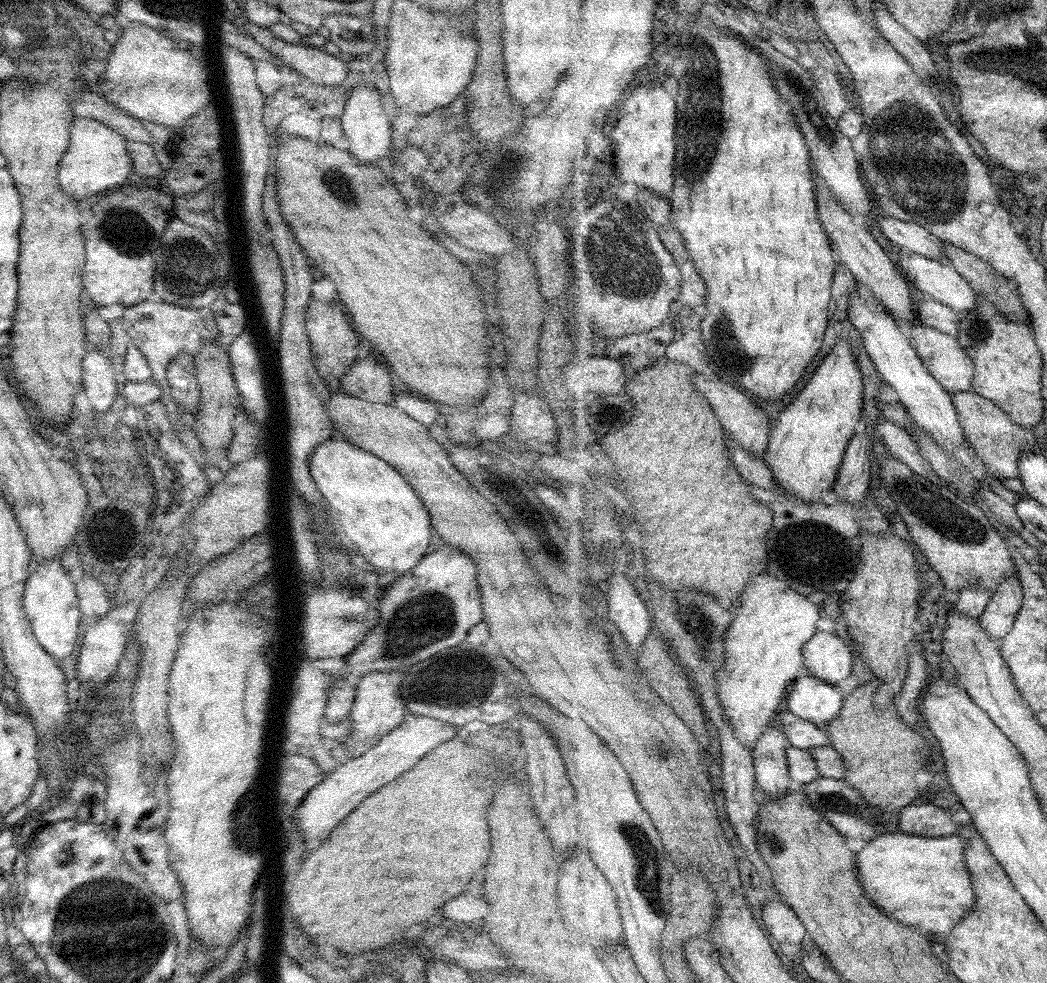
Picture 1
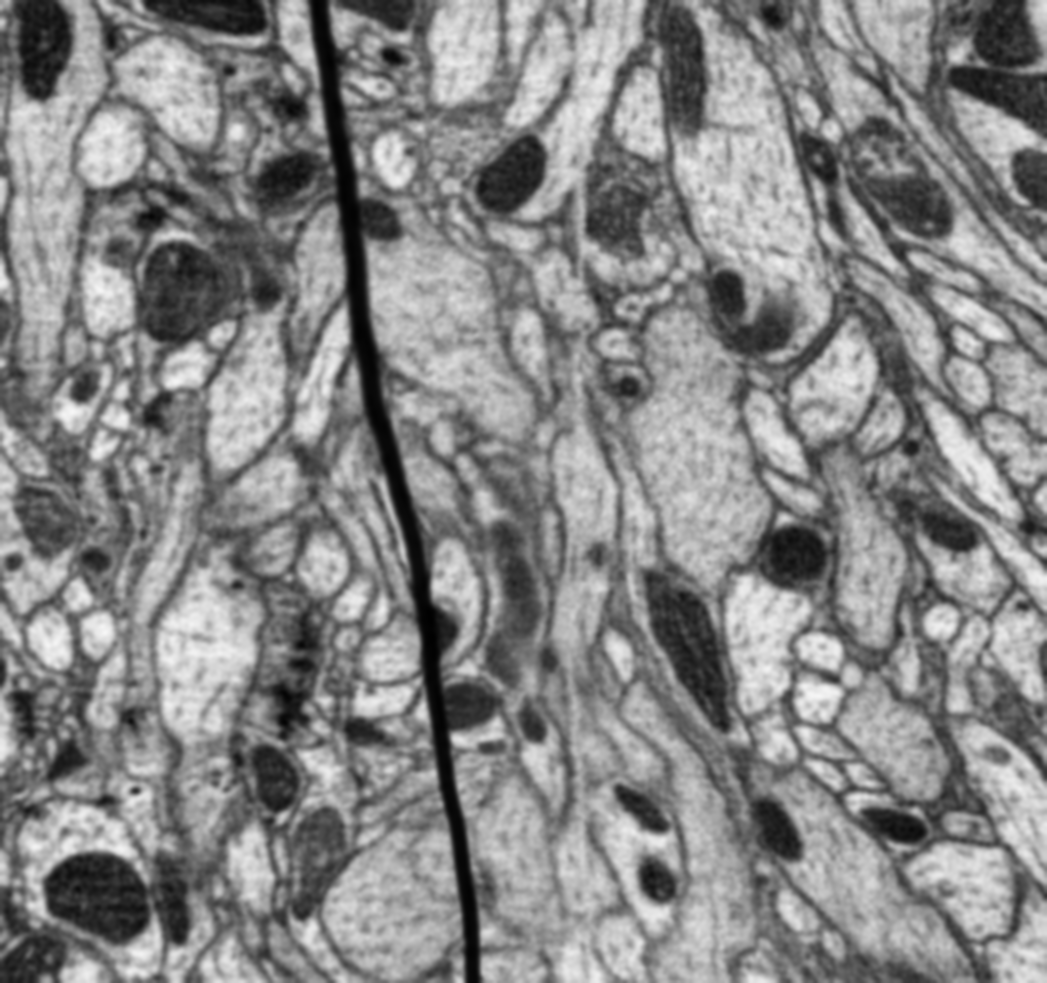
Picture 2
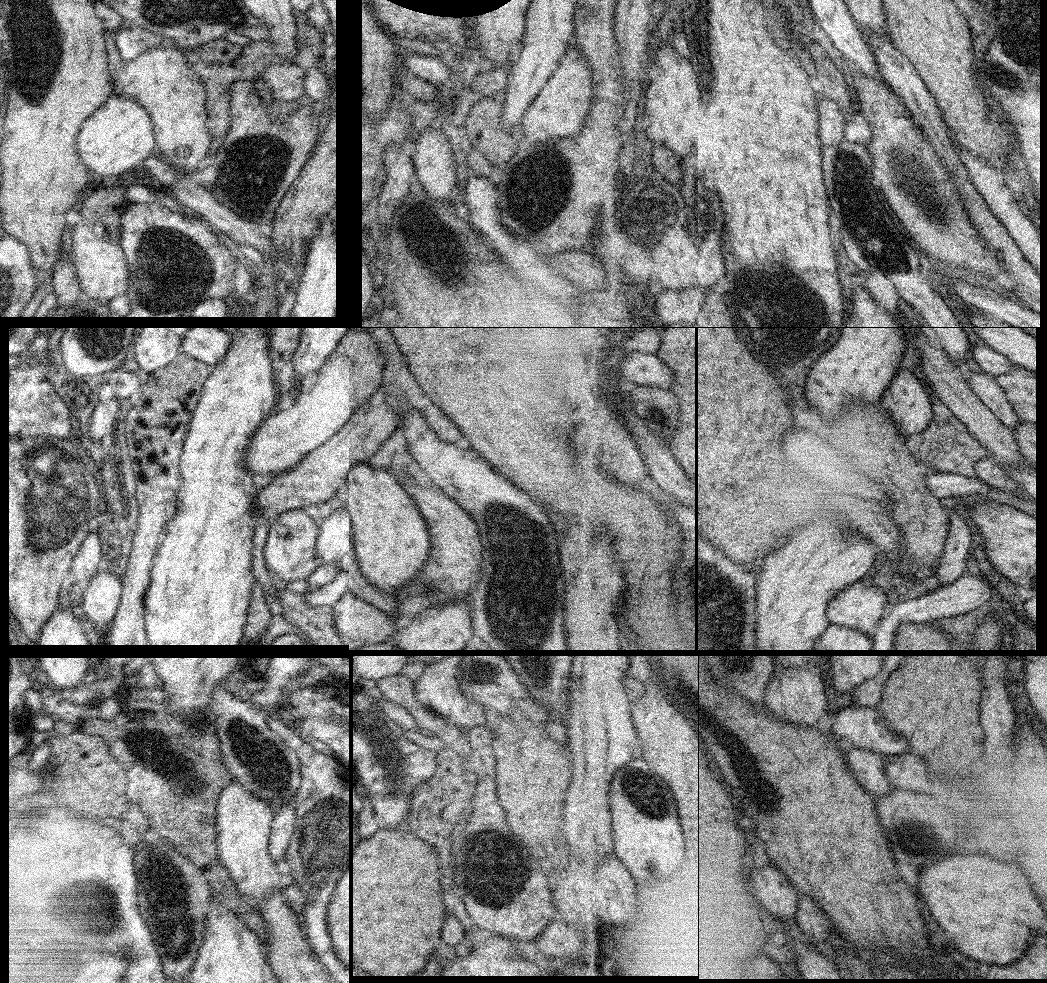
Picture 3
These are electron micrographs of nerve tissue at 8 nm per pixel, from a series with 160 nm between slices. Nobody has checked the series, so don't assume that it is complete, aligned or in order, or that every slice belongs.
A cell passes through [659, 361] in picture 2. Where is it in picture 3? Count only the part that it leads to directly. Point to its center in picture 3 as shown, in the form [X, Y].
[731, 411]

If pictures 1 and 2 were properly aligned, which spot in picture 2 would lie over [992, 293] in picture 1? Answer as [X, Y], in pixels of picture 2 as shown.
[997, 309]

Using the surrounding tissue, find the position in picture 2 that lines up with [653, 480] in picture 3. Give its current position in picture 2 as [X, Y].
[634, 468]

